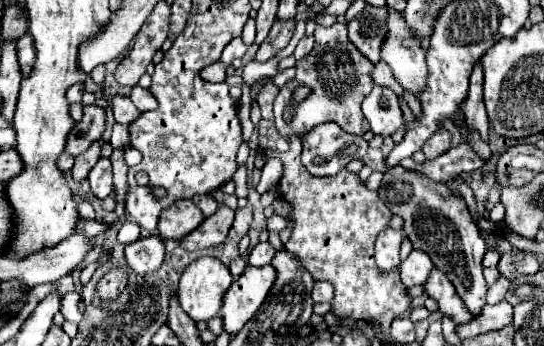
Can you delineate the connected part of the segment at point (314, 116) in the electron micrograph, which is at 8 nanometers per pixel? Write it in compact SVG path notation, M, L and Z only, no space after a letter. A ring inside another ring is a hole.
M336 22L328 28L318 26L314 32L316 44L314 50L296 62L296 78L286 82L284 88L280 88L280 94L274 100L274 116L276 116L276 128L280 134L290 136L290 134L308 134L312 128L316 128L322 122L336 122L342 126L342 130L362 136L364 132L370 130L368 120L362 114L362 100L370 94L374 80L372 80L372 70L374 64L360 54L360 50L348 40L346 36L346 24ZM296 86L308 86L312 94L304 98L302 102L294 104L294 90ZM292 108L292 118L284 120L284 110Z

